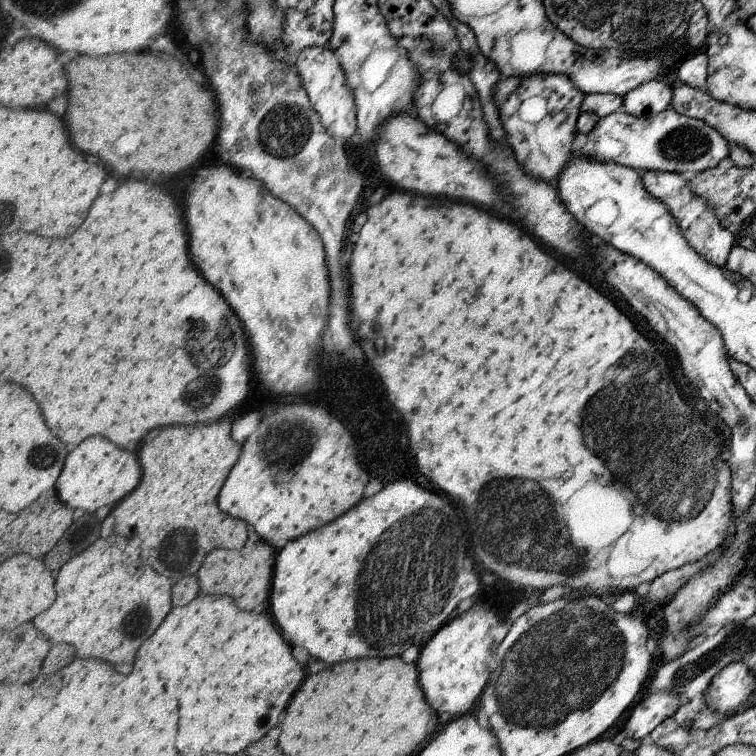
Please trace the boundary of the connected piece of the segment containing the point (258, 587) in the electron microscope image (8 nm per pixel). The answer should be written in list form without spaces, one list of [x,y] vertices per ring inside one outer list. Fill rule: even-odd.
[[[264,540],[257,541],[253,548],[244,546],[242,550],[214,550],[206,559],[199,572],[202,593],[204,595],[232,596],[236,604],[245,611],[254,611],[265,607],[271,588],[272,570],[276,549]]]

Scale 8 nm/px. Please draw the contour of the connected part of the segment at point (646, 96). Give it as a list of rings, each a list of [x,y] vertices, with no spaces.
[[[656,78],[640,84],[624,95],[621,109],[630,116],[654,117],[670,107],[672,86],[668,79]]]

